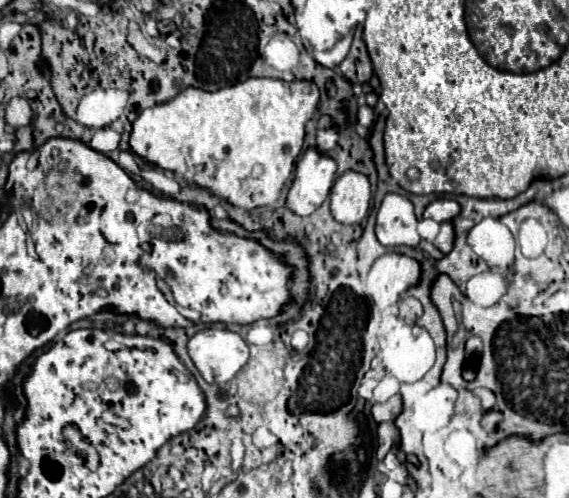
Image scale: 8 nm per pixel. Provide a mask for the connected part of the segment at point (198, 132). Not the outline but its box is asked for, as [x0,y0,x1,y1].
[130,79,320,205]

